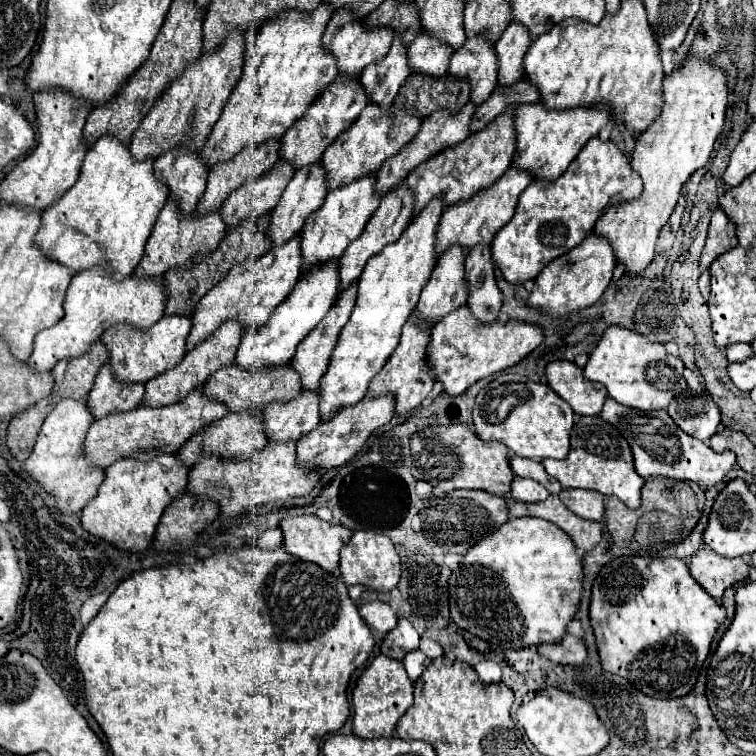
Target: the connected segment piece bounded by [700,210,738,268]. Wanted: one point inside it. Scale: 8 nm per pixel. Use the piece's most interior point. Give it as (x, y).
(722, 233)

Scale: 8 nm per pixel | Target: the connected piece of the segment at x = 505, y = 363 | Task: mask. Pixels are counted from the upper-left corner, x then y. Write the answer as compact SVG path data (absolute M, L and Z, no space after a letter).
M460 306L432 328L430 346L428 346L428 362L434 368L436 380L444 384L444 392L460 394L476 380L496 374L504 368L518 364L524 356L528 356L540 342L544 340L542 328L524 320L492 320L488 324L480 322L468 306Z

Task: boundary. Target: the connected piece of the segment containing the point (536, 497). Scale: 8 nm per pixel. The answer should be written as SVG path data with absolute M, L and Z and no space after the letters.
M514 476L512 480L512 498L514 500L522 500L522 502L540 502L540 500L546 500L548 496L548 490L532 480L532 478L522 478L522 476Z

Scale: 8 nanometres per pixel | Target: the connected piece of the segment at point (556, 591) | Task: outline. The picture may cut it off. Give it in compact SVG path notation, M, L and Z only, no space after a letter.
M510 518L506 524L502 524L496 532L492 532L490 536L486 536L484 540L480 540L476 546L472 546L462 562L460 562L460 568L456 572L452 572L450 576L450 614L452 614L452 620L468 630L470 634L490 642L490 644L498 644L498 646L510 646L510 648L522 648L522 646L538 646L538 644L548 644L548 642L558 642L562 640L562 636L566 634L566 624L574 618L574 610L576 610L576 604L580 602L580 596L582 596L582 560L576 552L576 546L572 544L570 536L566 536L566 532L562 532L556 524L550 524L548 520L542 520L542 518Z

